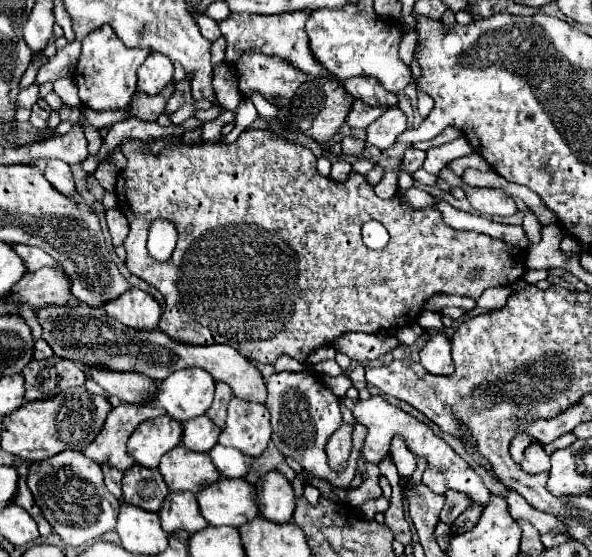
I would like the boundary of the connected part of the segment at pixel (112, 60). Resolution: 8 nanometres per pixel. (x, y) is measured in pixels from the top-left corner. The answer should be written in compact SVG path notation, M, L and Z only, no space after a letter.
M98 27L82 39L82 53L74 71L82 105L90 109L124 109L136 91L136 71L148 57L148 49L130 49L116 39L112 27Z

